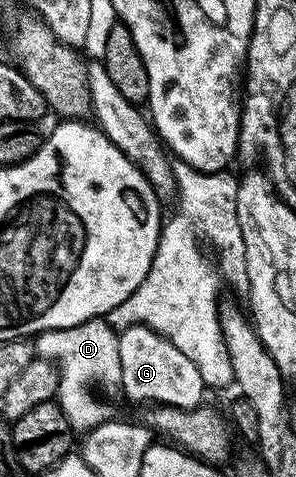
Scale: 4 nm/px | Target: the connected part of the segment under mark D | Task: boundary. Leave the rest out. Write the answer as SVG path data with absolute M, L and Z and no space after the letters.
M94 317L91 321L85 321L76 327L53 329L41 334L40 345L43 358L62 363L56 400L66 412L70 426L75 431L89 431L104 424L111 416L110 409L90 394L90 385L98 384L106 389L117 390L122 384L118 333L110 326L109 320Z

